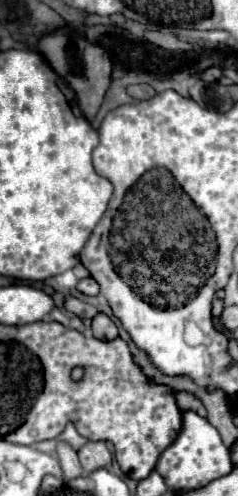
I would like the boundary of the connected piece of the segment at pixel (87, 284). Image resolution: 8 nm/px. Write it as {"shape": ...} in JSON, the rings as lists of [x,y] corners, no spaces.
{"shape":[[[93,277],[81,279],[81,281],[77,283],[77,289],[79,289],[81,293],[85,293],[85,295],[97,295],[97,293],[99,293],[99,285],[97,285],[97,281],[95,281]]]}

